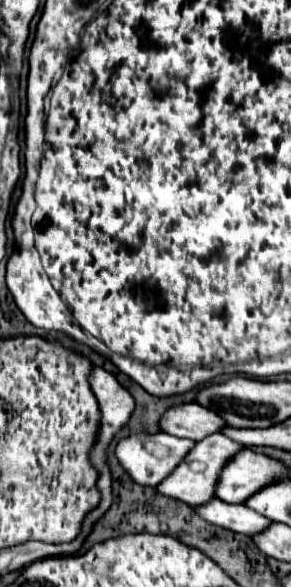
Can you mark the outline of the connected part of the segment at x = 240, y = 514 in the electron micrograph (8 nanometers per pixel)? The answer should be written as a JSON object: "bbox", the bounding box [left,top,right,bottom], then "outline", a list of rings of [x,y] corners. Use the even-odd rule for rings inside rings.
{"bbox":[193,498,269,534],"outline":[[[211,498],[207,504],[193,506],[193,510],[205,522],[239,534],[255,534],[265,526],[269,526],[269,518],[263,518],[245,504],[227,504],[221,502],[219,498]]]}

